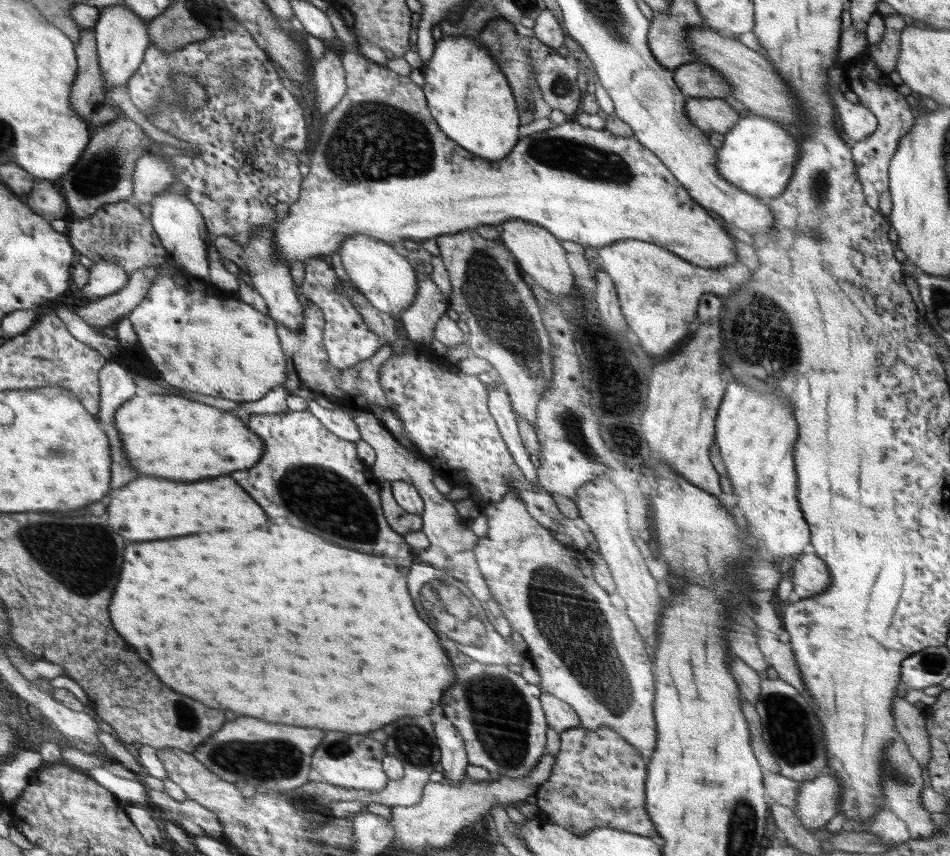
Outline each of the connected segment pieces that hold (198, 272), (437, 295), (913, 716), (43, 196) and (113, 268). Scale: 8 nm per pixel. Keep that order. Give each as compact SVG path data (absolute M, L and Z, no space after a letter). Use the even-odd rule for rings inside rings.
M159 192L152 202L151 218L157 236L168 253L168 258L182 264L184 270L200 278L201 281L209 278L209 250L208 240L211 236L206 228L204 217L193 201L186 195Z
M418 272L417 278L417 298L401 314L400 321L410 341L428 347L435 336L437 323L447 314L448 306L445 296L431 276Z
M896 697L892 704L892 717L895 728L908 746L910 756L927 766L930 761L930 739L926 730L926 715L910 702Z
M38 182L28 194L28 205L38 216L45 220L62 219L68 212L67 201L59 188L54 188L50 182Z
M104 260L95 262L88 272L88 283L80 291L84 297L95 300L124 288L129 283L129 273L119 265L120 262Z

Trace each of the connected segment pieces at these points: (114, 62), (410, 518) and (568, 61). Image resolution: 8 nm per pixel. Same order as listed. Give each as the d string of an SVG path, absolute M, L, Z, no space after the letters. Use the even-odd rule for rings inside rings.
M122 5L102 8L99 13L93 30L95 31L98 62L105 82L105 90L110 86L125 86L137 68L144 62L145 52L151 44L148 24L140 20L136 13Z
M382 481L382 504L385 507L385 519L389 521L390 528L394 529L394 532L404 536L410 534L410 532L416 532L423 527L423 520L418 514L410 514L406 512L395 501L392 492L392 483L390 481Z
M532 37L529 44L531 63L534 64L536 84L540 86L544 102L552 110L572 114L580 106L580 89L576 86L578 64L572 56L562 56L550 45Z

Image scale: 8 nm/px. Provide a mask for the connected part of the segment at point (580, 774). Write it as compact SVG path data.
M582 726L565 731L560 735L560 740L560 752L554 760L553 774L535 794L542 822L556 824L576 836L584 836L598 828L614 828L638 833L640 836L657 836L657 829L654 828L646 808L648 765L629 741L610 727L588 730Z

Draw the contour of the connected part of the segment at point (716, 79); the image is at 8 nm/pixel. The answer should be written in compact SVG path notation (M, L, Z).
M698 60L675 69L675 81L686 96L724 99L731 94L731 84L715 68Z

